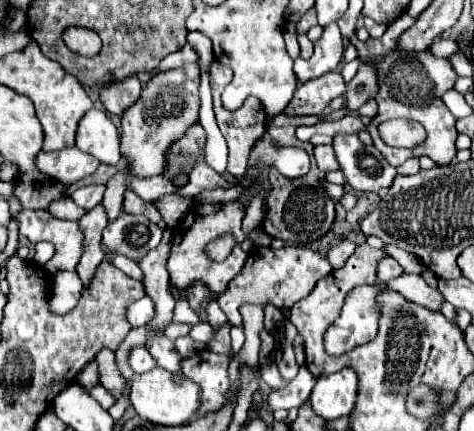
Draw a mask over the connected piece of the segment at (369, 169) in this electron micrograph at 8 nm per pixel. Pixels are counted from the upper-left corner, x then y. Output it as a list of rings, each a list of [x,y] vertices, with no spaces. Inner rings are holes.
[[[358,132],[336,134],[332,148],[348,186],[356,192],[386,192],[396,178],[396,170],[384,160],[378,148],[366,148]]]

